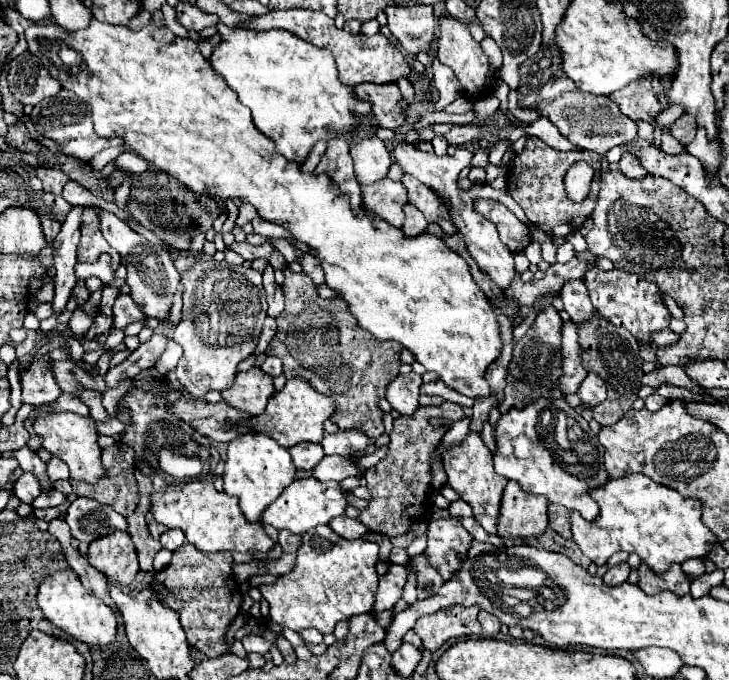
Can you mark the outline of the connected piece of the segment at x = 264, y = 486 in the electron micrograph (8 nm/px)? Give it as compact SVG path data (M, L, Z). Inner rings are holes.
M244 433L228 443L228 457L224 469L224 491L238 497L244 517L252 523L260 521L266 507L276 501L282 491L296 479L296 467L288 449L280 447L274 439L260 433Z

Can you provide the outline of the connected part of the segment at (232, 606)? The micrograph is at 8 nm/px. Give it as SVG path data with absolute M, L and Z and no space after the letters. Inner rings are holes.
M190 543L176 549L170 563L152 579L156 599L180 613L180 623L188 635L188 643L208 659L228 653L226 631L230 621L240 613L242 603L240 587L234 581L232 589L232 581L232 553L222 551L218 555L202 555L200 551L194 551Z

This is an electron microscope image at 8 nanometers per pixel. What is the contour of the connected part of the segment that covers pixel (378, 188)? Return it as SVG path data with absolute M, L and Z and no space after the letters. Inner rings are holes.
M382 179L370 187L362 187L362 201L364 201L364 207L368 213L388 221L392 227L402 227L404 223L404 213L402 213L402 207L406 203L406 187L402 187L402 183L396 183L392 179Z

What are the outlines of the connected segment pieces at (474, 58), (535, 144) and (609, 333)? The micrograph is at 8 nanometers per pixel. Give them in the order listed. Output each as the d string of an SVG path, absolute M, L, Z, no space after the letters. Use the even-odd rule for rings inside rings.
M450 15L438 19L438 31L440 31L438 59L456 73L456 77L458 77L458 81L460 81L460 85L468 97L482 97L484 85L486 85L486 75L488 75L488 57L482 51L480 43L476 43L472 39L466 23L462 23Z
M530 137L524 151L512 159L512 165L508 171L508 181L510 181L508 193L524 209L524 213L532 225L542 229L550 237L566 237L566 235L578 231L584 225L584 221L592 215L592 209L598 199L600 171L602 171L600 155L594 151L566 151L564 153L564 151L556 151L556 149L548 147L538 137ZM582 159L588 161L596 169L596 187L590 189L590 195L584 201L576 203L576 201L568 199L568 195L564 191L564 175L576 161L582 161Z
M598 311L592 313L588 321L578 323L578 345L582 345L582 365L586 371L594 371L606 379L608 385L608 399L600 405L596 405L594 419L600 425L612 425L632 407L632 403L638 399L640 379L644 375L642 371L642 359L636 339L630 335L630 331L622 327L614 327L608 319L604 319Z

